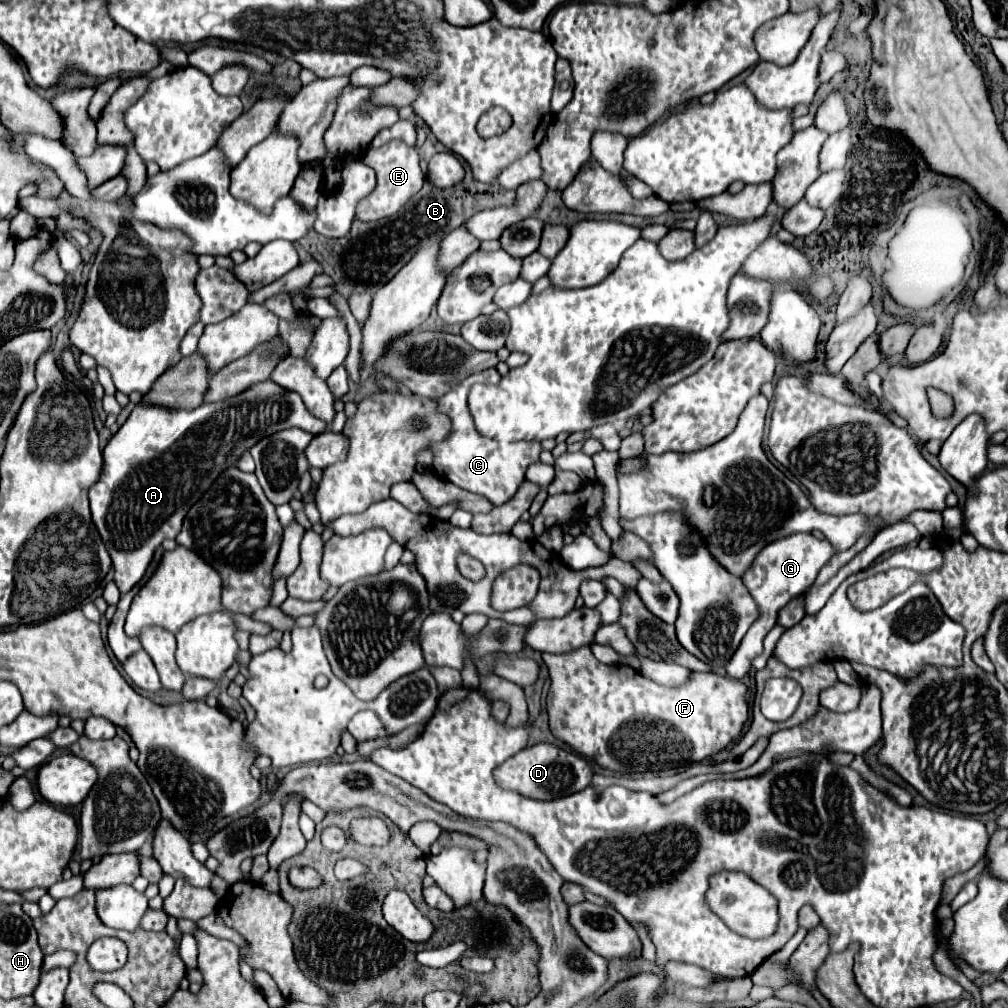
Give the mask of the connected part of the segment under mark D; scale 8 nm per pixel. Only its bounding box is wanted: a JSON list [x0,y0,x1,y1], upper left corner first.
[495,744,593,800]

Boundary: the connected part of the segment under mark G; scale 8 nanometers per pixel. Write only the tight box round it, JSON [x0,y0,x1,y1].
[725,534,839,680]

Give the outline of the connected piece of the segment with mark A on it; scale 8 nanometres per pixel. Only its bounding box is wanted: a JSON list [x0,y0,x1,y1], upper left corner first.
[89,380,327,592]

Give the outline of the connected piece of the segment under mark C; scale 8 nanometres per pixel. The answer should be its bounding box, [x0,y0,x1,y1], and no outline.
[429,368,541,506]

